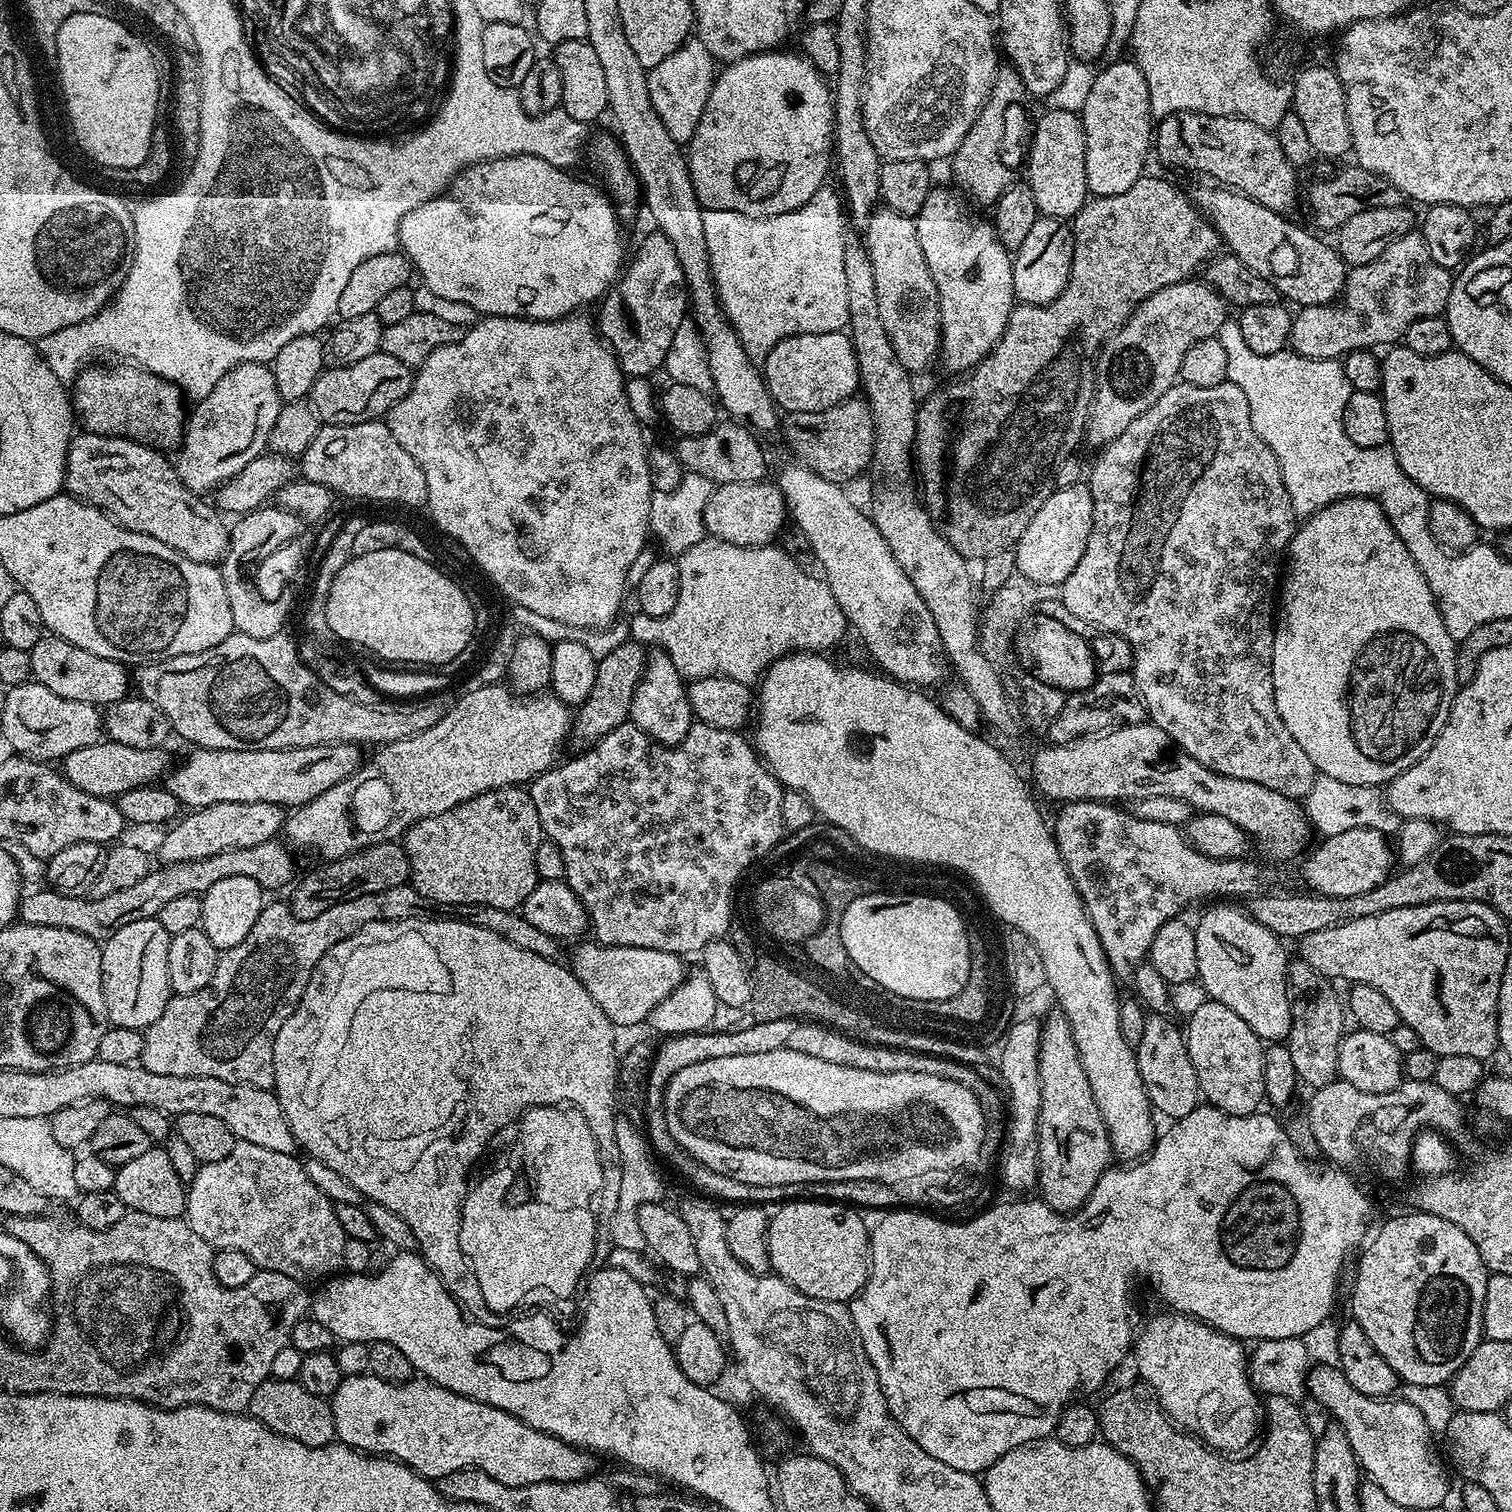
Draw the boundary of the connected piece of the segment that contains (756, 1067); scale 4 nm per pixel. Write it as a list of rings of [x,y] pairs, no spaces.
[[[782,1048],[760,1054],[738,1054],[737,1057],[710,1058],[709,1061],[698,1062],[679,1070],[668,1084],[664,1092],[664,1112],[666,1126],[682,1146],[698,1162],[705,1164],[718,1174],[726,1174],[726,1178],[734,1178],[738,1182],[751,1184],[817,1184],[827,1180],[863,1180],[865,1177],[876,1177],[879,1180],[901,1180],[904,1176],[930,1174],[935,1167],[953,1168],[962,1166],[963,1159],[972,1160],[974,1145],[980,1144],[980,1111],[974,1105],[980,1101],[966,1086],[953,1080],[938,1078],[934,1074],[918,1074],[917,1072],[875,1072],[874,1070],[858,1070],[854,1066],[838,1066],[834,1062],[825,1062],[823,1058],[810,1058],[810,1054],[798,1054],[798,1050]]]

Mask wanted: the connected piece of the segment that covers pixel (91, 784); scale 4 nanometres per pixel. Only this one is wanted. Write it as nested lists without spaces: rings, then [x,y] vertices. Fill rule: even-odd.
[[[104,738],[98,744],[82,746],[82,750],[74,750],[62,761],[62,774],[78,790],[86,790],[86,794],[94,794],[105,798],[115,798],[126,794],[126,790],[147,788],[155,785],[156,780],[169,771],[167,751],[164,748],[140,750],[138,746],[122,746],[122,742]]]

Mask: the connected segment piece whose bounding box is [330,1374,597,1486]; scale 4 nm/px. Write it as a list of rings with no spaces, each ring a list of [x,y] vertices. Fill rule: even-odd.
[[[371,1374],[344,1376],[338,1386],[338,1390],[330,1397],[330,1403],[332,1405],[332,1413],[334,1414],[336,1440],[339,1443],[347,1444],[350,1448],[355,1448],[369,1454],[390,1454],[391,1459],[400,1461],[406,1467],[414,1469],[419,1476],[424,1476],[433,1482],[440,1480],[446,1474],[454,1474],[454,1470],[462,1470],[463,1468],[482,1470],[486,1474],[490,1474],[490,1478],[498,1478],[498,1482],[506,1482],[506,1486],[530,1486],[538,1482],[576,1484],[579,1480],[589,1479],[595,1473],[592,1471],[596,1468],[597,1457],[593,1453],[575,1448],[573,1444],[562,1442],[542,1430],[534,1430],[534,1426],[530,1426],[526,1422],[514,1418],[514,1414],[506,1414],[506,1410],[498,1410],[486,1402],[478,1402],[474,1398],[466,1398],[462,1394],[454,1394],[450,1390],[446,1390],[442,1386],[433,1384],[432,1381],[423,1378],[413,1378],[404,1383],[396,1383],[394,1381],[383,1380]]]

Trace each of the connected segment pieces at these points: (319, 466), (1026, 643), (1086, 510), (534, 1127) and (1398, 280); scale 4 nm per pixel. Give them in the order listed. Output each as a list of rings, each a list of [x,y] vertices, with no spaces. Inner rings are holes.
[[[383,419],[357,424],[324,424],[314,442],[310,442],[304,455],[299,457],[298,472],[303,479],[328,487],[340,498],[349,496],[352,500],[381,500],[384,504],[405,504],[408,508],[421,509],[428,503],[426,474],[422,474],[422,466],[418,466],[418,462],[402,450],[398,438],[394,438]]]
[[[1029,615],[1016,631],[1014,656],[1018,664],[1020,660],[1021,666],[1029,672],[1028,676],[1032,680],[1045,683],[1046,686],[1057,687],[1058,690],[1067,694],[1086,692],[1098,677],[1098,661],[1092,654],[1091,643],[1087,639],[1084,641],[1081,633],[1068,629],[1065,621],[1053,616],[1035,615]]]
[[[1087,483],[1071,484],[1053,490],[1050,498],[1046,498],[1046,502],[1038,506],[1038,514],[1030,518],[1030,526],[1022,530],[1022,538],[1018,538],[1014,545],[1017,573],[1039,586],[1063,584],[1074,566],[1078,566],[1082,550],[1086,550],[1092,529],[1093,510],[1092,489]]]
[[[551,1109],[532,1112],[531,1116],[525,1119],[522,1134],[526,1166],[544,1202],[550,1202],[558,1208],[572,1208],[582,1202],[594,1204],[594,1189],[604,1181],[604,1164],[596,1159],[596,1149],[593,1147],[592,1137],[588,1135],[588,1128],[585,1128],[584,1124],[581,1125],[580,1121],[575,1121],[574,1114]]]
[[[1419,231],[1408,232],[1402,238],[1390,242],[1390,246],[1386,246],[1386,250],[1378,254],[1378,258],[1352,268],[1344,279],[1343,293],[1335,302],[1303,306],[1293,315],[1292,329],[1288,335],[1291,351],[1315,360],[1340,360],[1348,353],[1363,348],[1376,350],[1379,349],[1379,344],[1395,345],[1403,341],[1406,330],[1411,324],[1418,322],[1418,318],[1439,316],[1447,309],[1453,279],[1453,273],[1449,269],[1438,266],[1438,262],[1434,262],[1430,249],[1426,247],[1424,237]]]

